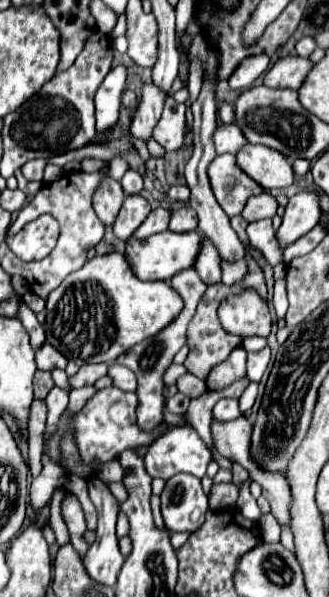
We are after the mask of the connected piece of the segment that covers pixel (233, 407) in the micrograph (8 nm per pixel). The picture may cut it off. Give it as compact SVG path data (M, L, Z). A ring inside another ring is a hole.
M223 398L213 408L213 420L217 420L217 422L229 422L229 420L235 420L235 418L241 418L241 416L243 414L239 412L235 398Z

